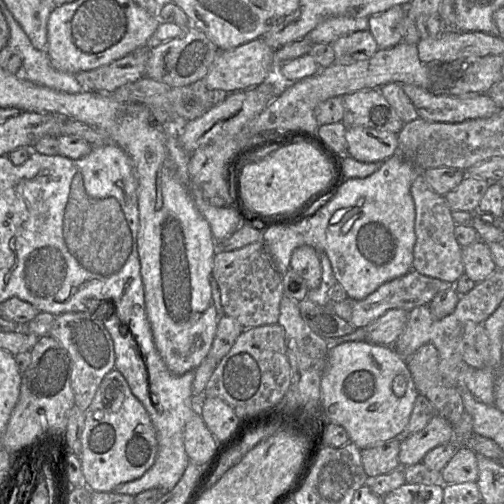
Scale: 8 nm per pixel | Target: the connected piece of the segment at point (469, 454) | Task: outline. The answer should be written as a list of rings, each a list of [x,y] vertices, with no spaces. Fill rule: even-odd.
[[[458,447],[454,456],[440,471],[440,483],[451,485],[476,482],[478,477],[477,454],[467,448]]]

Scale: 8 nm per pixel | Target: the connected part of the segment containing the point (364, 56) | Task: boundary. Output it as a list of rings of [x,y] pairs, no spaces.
[[[369,30],[341,36],[332,43],[332,46],[335,53],[335,62],[345,65],[367,60],[379,49]]]

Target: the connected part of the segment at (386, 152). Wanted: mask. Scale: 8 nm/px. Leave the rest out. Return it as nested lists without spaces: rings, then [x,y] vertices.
[[[354,126],[346,130],[346,154],[359,162],[384,162],[397,154],[398,134]]]

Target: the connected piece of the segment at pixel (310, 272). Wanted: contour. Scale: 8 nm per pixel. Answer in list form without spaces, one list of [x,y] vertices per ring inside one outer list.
[[[303,245],[296,248],[291,255],[290,268],[303,278],[309,290],[319,287],[322,266],[319,253],[312,246]]]

